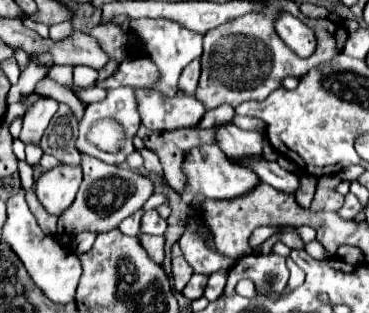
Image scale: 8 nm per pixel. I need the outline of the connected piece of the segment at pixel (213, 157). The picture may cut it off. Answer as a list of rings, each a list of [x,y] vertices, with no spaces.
[[[203,145],[203,147],[195,147],[191,149],[185,157],[183,157],[183,167],[181,167],[183,175],[185,175],[185,191],[181,195],[181,199],[189,205],[195,195],[205,195],[209,199],[233,199],[239,197],[247,191],[251,191],[257,183],[259,177],[249,171],[249,169],[241,169],[241,167],[233,167],[225,155],[219,151],[217,145]]]

